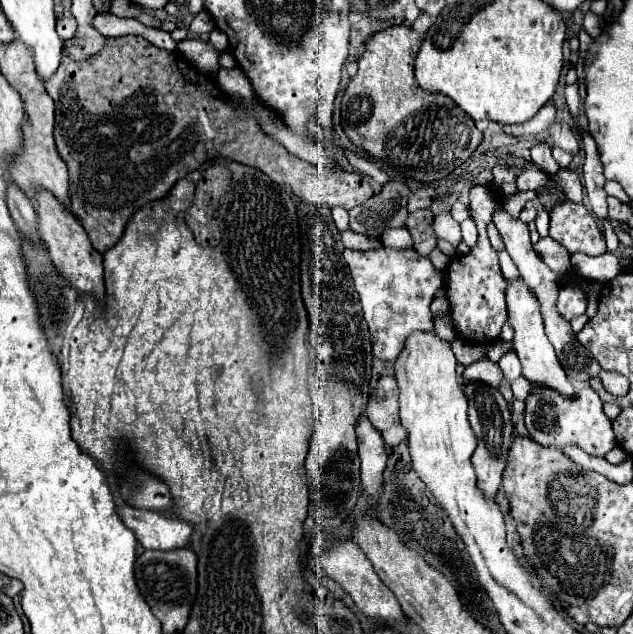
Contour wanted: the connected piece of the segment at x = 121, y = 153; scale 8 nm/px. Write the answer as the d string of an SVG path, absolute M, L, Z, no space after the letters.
M143 36L107 38L103 50L83 62L73 62L65 54L63 48L61 64L55 76L45 80L45 90L55 100L55 146L69 168L71 212L81 220L97 252L109 250L121 238L125 224L135 210L147 202L163 198L177 180L217 156L259 168L269 174L271 180L295 192L299 200L315 206L329 204L351 210L373 196L371 184L361 174L317 168L289 154L277 140L271 138L269 142L269 136L263 132L259 122L249 116L241 104L235 110L229 96L221 96L221 90L211 82L211 78L203 76L177 52L161 50L149 44Z

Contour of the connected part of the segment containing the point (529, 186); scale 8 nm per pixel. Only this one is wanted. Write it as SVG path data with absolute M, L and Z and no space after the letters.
M537 168L525 170L517 178L517 190L539 190L541 186L555 186L555 182L545 172L541 172Z

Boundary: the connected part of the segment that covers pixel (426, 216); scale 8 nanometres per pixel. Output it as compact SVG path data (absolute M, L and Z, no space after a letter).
M429 208L409 214L405 228L409 230L409 234L411 234L413 242L415 242L413 248L419 254L429 256L429 252L437 248L437 236L433 232L433 212Z

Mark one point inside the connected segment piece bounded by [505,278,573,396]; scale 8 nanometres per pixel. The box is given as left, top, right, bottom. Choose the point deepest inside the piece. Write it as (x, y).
(540, 366)

